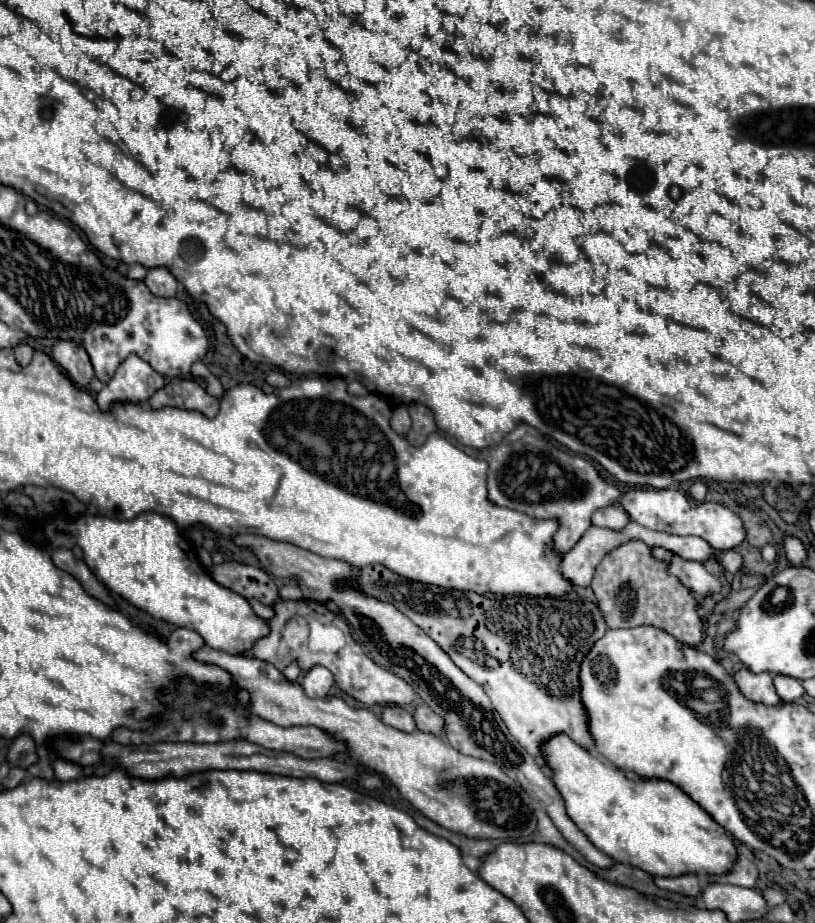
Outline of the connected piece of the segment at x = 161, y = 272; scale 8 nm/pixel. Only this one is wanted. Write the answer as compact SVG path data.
M164 267L158 269L150 269L144 277L146 287L150 289L152 295L156 297L174 297L176 295L176 285L178 281L172 277L172 273Z

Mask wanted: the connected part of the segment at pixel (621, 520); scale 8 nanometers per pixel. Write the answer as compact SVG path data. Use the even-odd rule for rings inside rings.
M608 505L592 515L592 523L612 531L622 531L630 523L630 515L620 505Z

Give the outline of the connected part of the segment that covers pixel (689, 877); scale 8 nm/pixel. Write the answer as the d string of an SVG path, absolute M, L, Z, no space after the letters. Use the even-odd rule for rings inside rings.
M686 873L680 877L654 877L654 883L660 889L676 891L676 893L690 895L690 897L696 897L700 893L700 881L698 881L698 875L694 873Z

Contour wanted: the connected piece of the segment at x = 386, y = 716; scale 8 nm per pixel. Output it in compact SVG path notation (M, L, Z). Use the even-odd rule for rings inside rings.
M388 705L388 707L384 707L380 719L382 719L386 725L396 727L396 729L400 729L400 731L414 731L414 729L416 729L412 715L406 713L406 709L400 707L400 705Z

